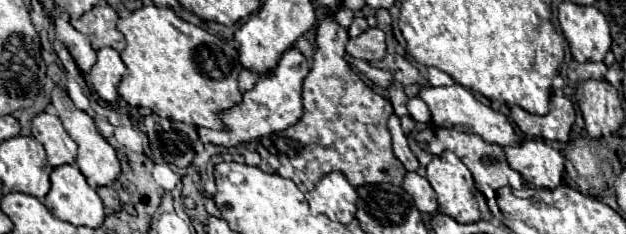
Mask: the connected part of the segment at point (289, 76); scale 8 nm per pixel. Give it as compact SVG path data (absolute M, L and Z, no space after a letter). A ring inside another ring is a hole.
M289 48L281 56L281 60L279 60L275 72L271 72L271 76L261 76L259 82L255 84L255 88L243 94L240 104L221 114L221 120L227 126L225 132L197 128L201 142L231 148L231 146L241 146L241 144L259 140L259 138L269 136L273 132L279 132L283 128L289 128L291 124L295 124L303 116L301 90L303 90L303 80L307 74L309 74L307 58L297 48Z

